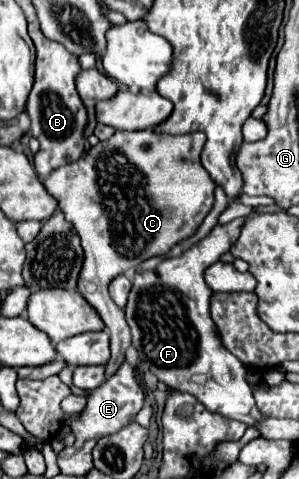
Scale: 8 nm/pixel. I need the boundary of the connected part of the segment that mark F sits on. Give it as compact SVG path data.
M236 218L228 224L216 224L204 240L188 248L182 256L164 260L150 272L138 272L124 312L132 330L132 346L160 382L172 390L194 394L210 412L258 426L266 416L256 408L244 364L220 344L220 336L210 318L212 290L204 282L204 270L230 250L240 236L244 220Z

